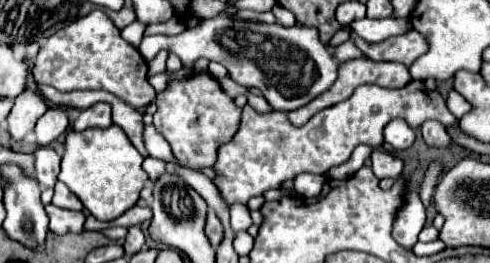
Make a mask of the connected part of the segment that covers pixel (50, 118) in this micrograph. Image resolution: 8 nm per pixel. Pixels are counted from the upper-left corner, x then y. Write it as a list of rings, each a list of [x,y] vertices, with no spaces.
[[[55,107],[49,109],[35,125],[35,133],[37,133],[37,143],[39,145],[49,145],[53,143],[69,125],[69,117],[67,117],[67,109],[65,107]]]

